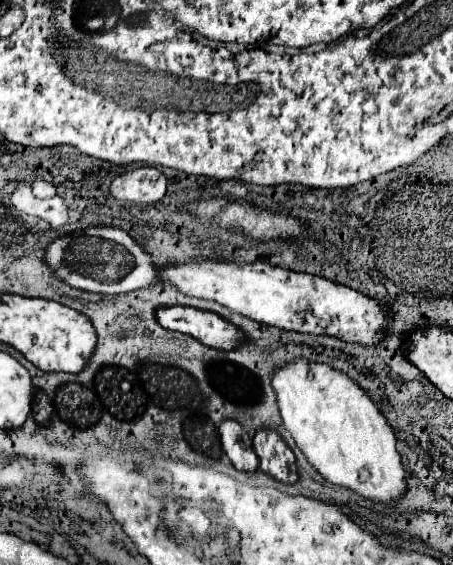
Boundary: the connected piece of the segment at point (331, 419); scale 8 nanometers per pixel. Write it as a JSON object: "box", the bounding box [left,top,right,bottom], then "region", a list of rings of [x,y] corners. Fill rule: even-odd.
{"box":[271,358,407,502],"region":[[[295,358],[273,372],[271,386],[277,394],[285,428],[291,432],[301,452],[323,474],[325,480],[339,486],[347,486],[375,502],[397,500],[407,490],[401,456],[395,448],[393,428],[389,426],[381,410],[375,406],[371,396],[355,380],[335,368],[329,368],[327,364],[311,362],[307,358]]]}

